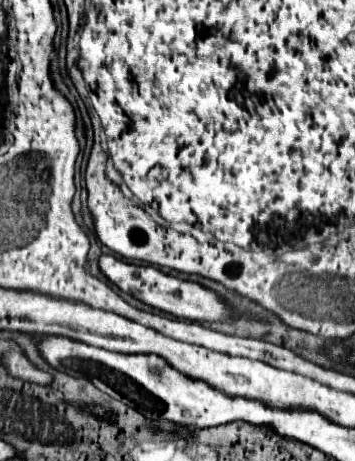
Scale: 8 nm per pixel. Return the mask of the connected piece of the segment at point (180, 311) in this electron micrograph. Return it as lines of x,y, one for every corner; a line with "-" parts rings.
101,255
99,269
123,293
129,293
135,299
139,299
141,303
151,305
155,309
161,309
163,313
169,313
173,317
191,319
191,321
225,321
227,317
235,315
233,311
227,309
227,305
223,303
223,299
217,293
201,287
199,283
165,275
151,265
133,265
133,263
125,263
121,259
115,259
113,255

